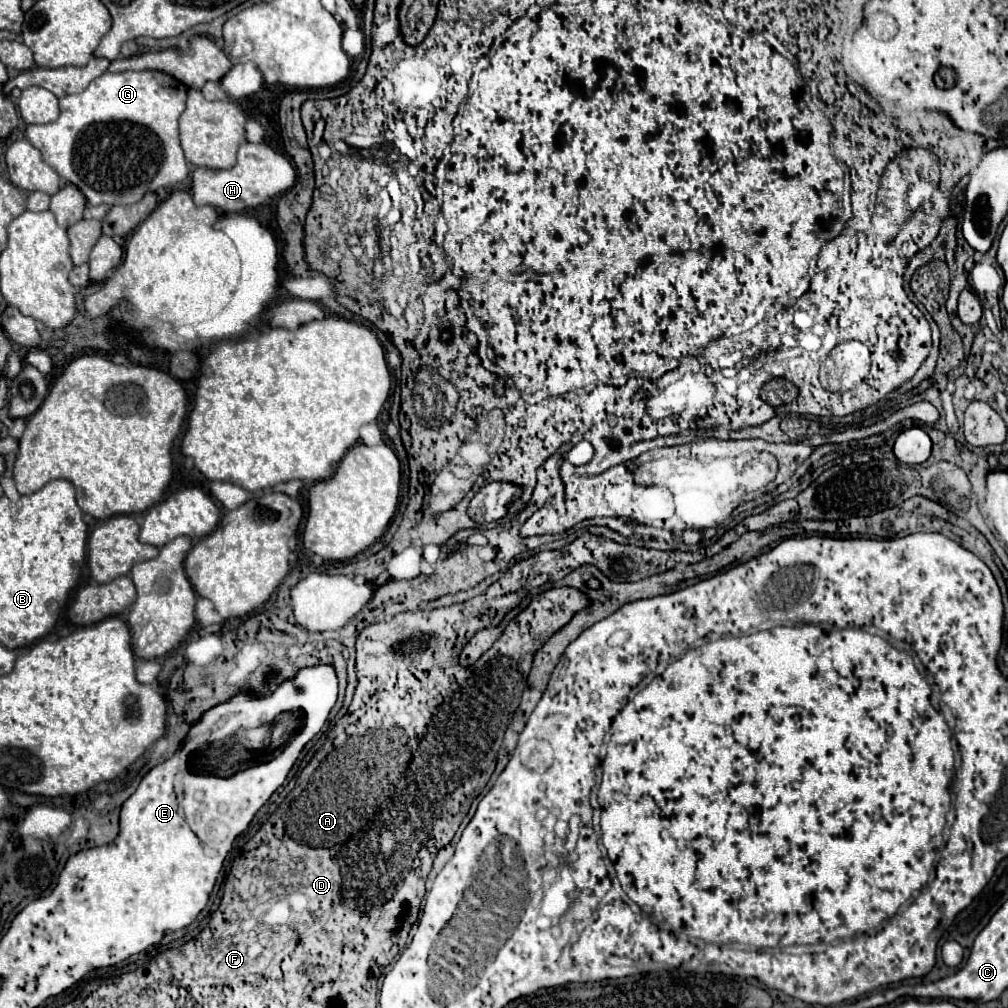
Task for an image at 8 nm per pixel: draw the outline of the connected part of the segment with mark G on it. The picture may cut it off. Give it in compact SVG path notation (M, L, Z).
M123 71L123 73L103 73L101 77L97 77L83 93L77 93L77 95L67 95L63 99L59 99L59 109L61 109L61 115L57 121L53 123L47 123L47 125L27 125L27 133L25 137L31 141L33 147L37 147L43 155L43 161L53 167L63 179L67 179L69 183L77 185L81 189L81 193L87 197L89 205L129 205L129 203L137 203L145 193L149 191L157 191L159 187L169 187L169 185L175 185L175 183L181 183L187 175L189 175L189 167L187 167L187 161L185 161L185 155L183 155L183 149L179 145L179 115L183 113L185 109L185 99L187 99L187 87L181 85L179 81L175 81L173 77L169 77L167 73L163 71Z

